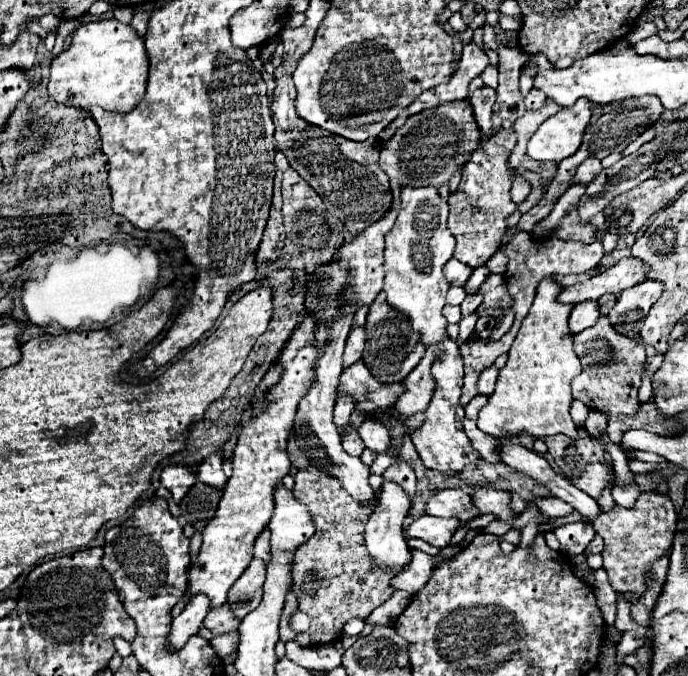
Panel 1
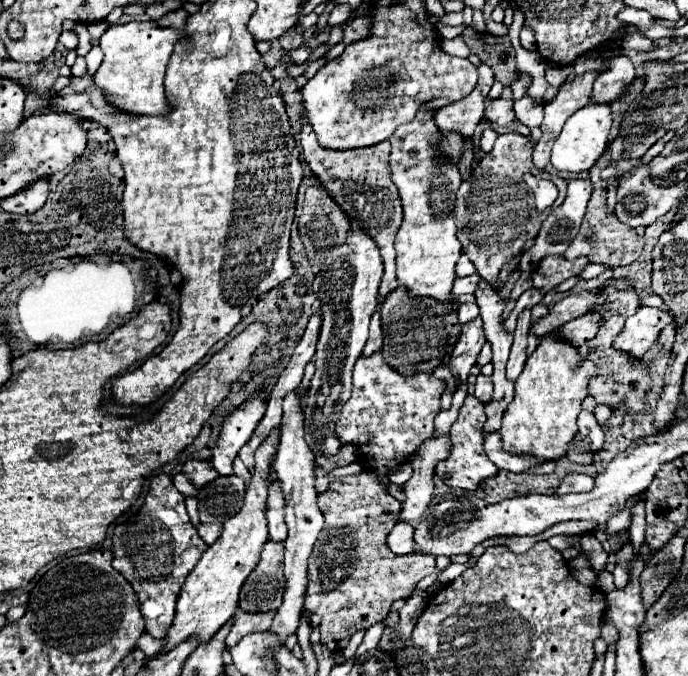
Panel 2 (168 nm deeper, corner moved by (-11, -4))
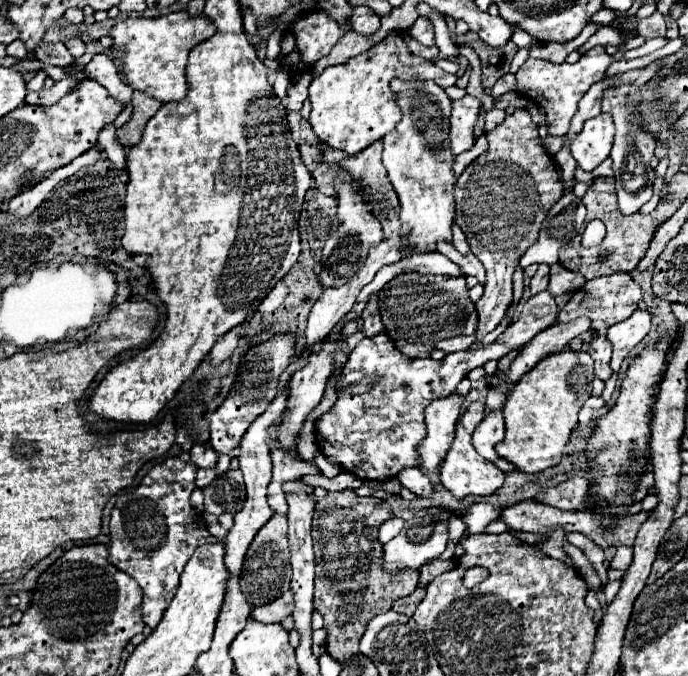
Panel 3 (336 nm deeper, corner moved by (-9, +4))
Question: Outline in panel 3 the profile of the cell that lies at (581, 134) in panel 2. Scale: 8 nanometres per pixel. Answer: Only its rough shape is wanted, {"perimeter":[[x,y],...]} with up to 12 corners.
{"perimeter":[[609,113],[583,123],[569,151],[583,171],[609,157]]}

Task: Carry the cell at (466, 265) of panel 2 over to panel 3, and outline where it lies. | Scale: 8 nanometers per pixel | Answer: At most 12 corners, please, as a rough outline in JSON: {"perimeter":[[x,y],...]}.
{"perimeter":[[453,225],[453,247],[461,253],[469,253],[469,243],[463,231]]}

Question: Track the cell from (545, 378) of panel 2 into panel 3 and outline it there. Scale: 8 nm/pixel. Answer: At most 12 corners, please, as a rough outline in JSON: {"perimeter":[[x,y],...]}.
{"perimeter":[[565,349],[517,381],[497,453],[557,465],[591,397],[593,359]]}

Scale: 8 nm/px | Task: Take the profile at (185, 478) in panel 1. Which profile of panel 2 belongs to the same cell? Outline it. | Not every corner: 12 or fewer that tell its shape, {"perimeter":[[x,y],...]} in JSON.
{"perimeter":[[189,459],[183,473],[195,487],[211,483],[219,473],[209,461]]}

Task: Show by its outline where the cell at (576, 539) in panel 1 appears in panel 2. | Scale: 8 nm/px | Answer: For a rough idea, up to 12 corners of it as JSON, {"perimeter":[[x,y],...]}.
{"perimeter":[[631,509],[613,515],[607,533],[625,531],[631,525]]}

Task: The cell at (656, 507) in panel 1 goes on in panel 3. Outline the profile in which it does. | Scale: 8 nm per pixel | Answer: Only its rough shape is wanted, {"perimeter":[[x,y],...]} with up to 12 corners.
{"perimeter":[[619,546],[611,569],[625,571],[633,559],[633,548]]}

